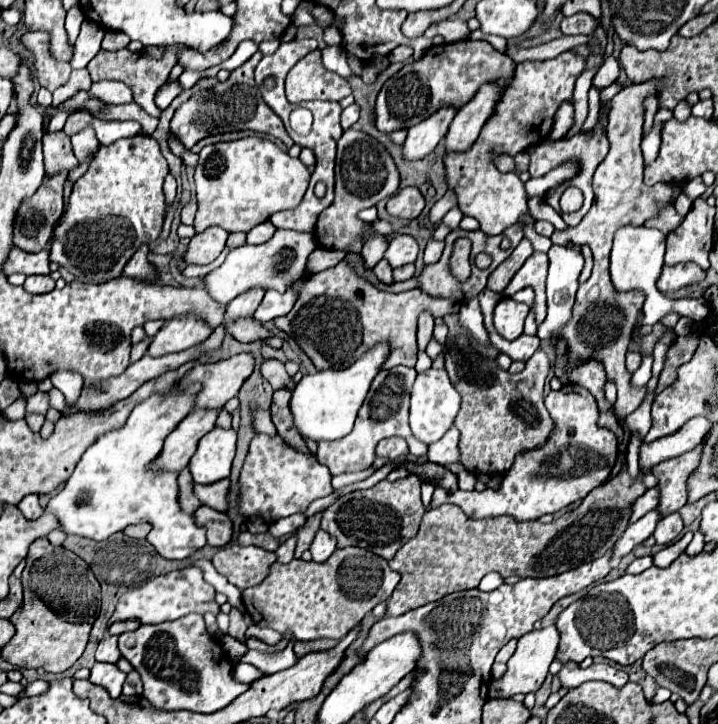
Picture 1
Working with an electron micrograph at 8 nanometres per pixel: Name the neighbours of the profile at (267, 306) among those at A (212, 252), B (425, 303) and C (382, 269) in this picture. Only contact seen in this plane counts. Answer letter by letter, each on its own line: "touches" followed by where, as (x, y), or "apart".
A: apart
B: touches (291, 307)
C: apart

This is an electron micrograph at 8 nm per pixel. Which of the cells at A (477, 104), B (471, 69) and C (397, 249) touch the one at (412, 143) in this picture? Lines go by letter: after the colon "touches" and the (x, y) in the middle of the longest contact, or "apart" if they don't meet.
A: touches (449, 124)
B: touches (433, 114)
C: apart

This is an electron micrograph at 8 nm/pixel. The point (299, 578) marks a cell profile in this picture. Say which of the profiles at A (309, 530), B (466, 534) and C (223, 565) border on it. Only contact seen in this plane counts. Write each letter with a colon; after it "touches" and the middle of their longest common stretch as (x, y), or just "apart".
A: touches (295, 546)
B: touches (399, 579)
C: touches (267, 573)

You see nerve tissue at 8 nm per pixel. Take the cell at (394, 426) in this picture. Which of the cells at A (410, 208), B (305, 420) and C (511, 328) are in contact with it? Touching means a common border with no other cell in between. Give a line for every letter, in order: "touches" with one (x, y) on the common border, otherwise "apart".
A: apart
B: touches (357, 412)
C: apart

